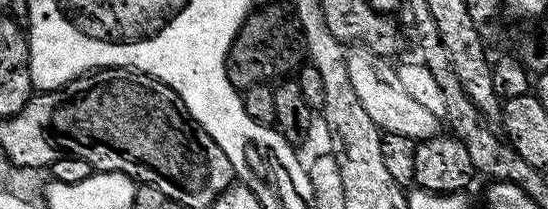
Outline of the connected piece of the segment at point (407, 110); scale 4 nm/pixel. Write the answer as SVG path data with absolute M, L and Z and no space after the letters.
M354 47L346 54L348 75L352 79L352 88L355 89L360 103L364 103L364 111L376 123L379 129L387 133L404 135L415 139L425 139L435 136L434 121L436 114L428 111L428 107L420 107L407 89L400 83L397 68L387 58L380 57L365 47Z

